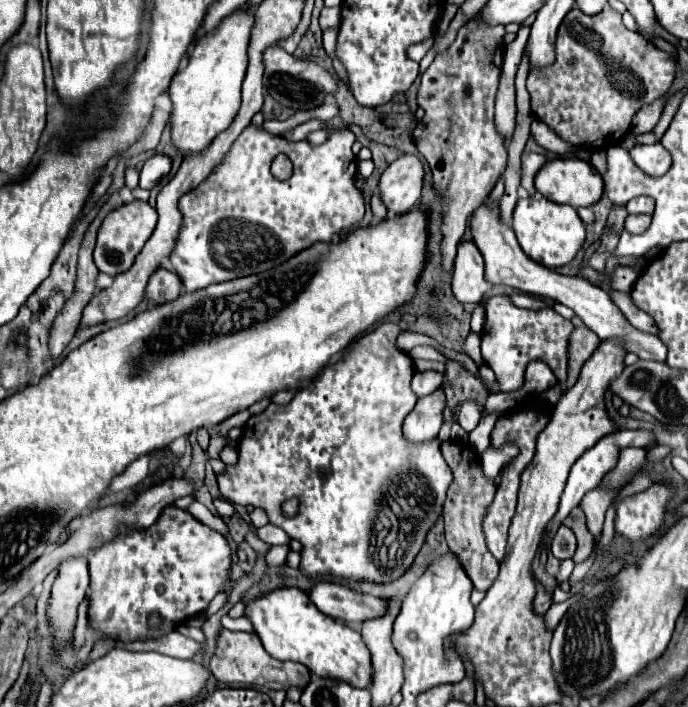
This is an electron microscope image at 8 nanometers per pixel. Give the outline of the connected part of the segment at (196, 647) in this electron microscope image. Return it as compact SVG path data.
M174 630L158 642L130 642L130 644L126 644L126 648L136 650L136 652L146 652L146 650L162 652L172 658L194 658L202 650L202 646L194 640L190 640L190 642L188 640L190 638L186 638L178 630Z

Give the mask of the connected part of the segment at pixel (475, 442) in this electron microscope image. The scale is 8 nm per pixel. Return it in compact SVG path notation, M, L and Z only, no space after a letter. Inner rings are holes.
M482 412L482 418L478 422L478 426L470 432L470 444L476 448L478 454L482 454L488 446L490 446L490 434L494 430L494 424L498 422L502 414L488 414L488 412Z

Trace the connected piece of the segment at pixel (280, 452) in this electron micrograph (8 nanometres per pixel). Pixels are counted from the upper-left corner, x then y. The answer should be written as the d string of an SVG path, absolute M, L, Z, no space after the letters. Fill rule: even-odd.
M394 322L380 324L376 330L372 330L372 332L364 334L364 336L360 336L358 340L354 340L338 362L328 364L306 388L298 390L288 404L284 404L284 406L270 404L262 414L252 416L246 422L246 426L242 428L242 436L238 440L238 462L234 466L226 466L226 470L218 478L218 488L220 488L222 498L226 498L232 504L240 504L240 506L262 508L268 514L270 524L280 526L290 538L294 538L294 540L298 540L302 544L300 572L304 576L318 578L320 574L332 574L332 576L344 578L344 580L358 580L358 582L362 582L362 580L364 582L374 582L374 584L394 582L412 564L412 560L416 558L428 530L436 524L436 520L438 520L438 516L442 512L446 490L448 490L448 486L452 482L452 472L450 472L448 464L444 462L444 458L440 454L438 438L432 438L432 440L422 442L422 444L414 444L414 442L410 442L410 440L406 440L402 436L402 420L414 408L418 398L410 388L410 380L414 376L414 360L396 346L398 334L400 334L398 324L394 324ZM288 498L298 498L298 502L300 502L300 510L298 510L298 514L294 518L284 518L282 512L280 512L282 502L288 500Z

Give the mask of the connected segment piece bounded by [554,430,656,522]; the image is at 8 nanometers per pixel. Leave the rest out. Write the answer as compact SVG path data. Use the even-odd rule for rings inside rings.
M618 430L618 432L608 434L608 436L604 436L602 440L598 440L598 442L596 442L592 448L588 448L588 450L576 460L576 464L572 466L570 476L568 476L568 482L566 482L566 488L564 488L564 494L562 494L562 500L560 500L560 508L558 508L556 516L554 516L554 520L556 520L556 522L562 522L562 520L572 512L572 508L576 508L576 506L580 504L582 496L584 496L586 492L590 492L592 488L598 486L598 482L602 480L602 476L616 466L616 462L618 462L618 450L620 450L620 448L626 448L626 446L646 448L646 446L650 446L650 444L656 444L656 434L654 434L652 430Z

